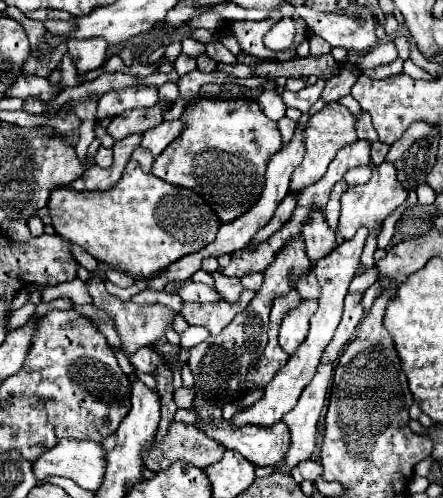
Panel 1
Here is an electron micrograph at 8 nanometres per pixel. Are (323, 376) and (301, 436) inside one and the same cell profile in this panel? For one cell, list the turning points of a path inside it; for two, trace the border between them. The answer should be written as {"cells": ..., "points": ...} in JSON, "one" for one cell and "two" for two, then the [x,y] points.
{"cells":"one","points":[[305,428]]}

